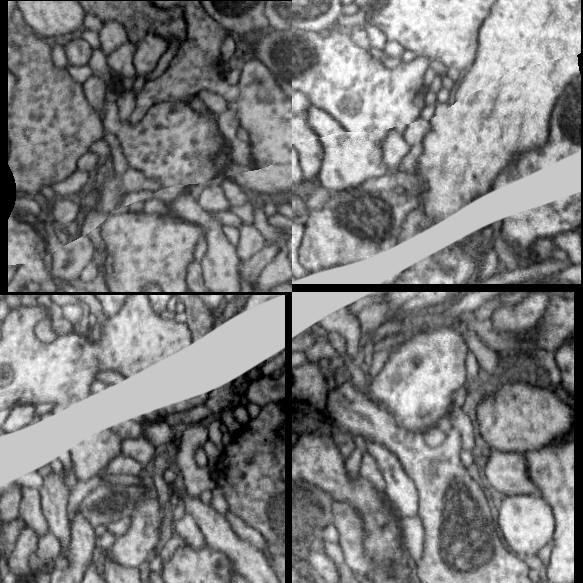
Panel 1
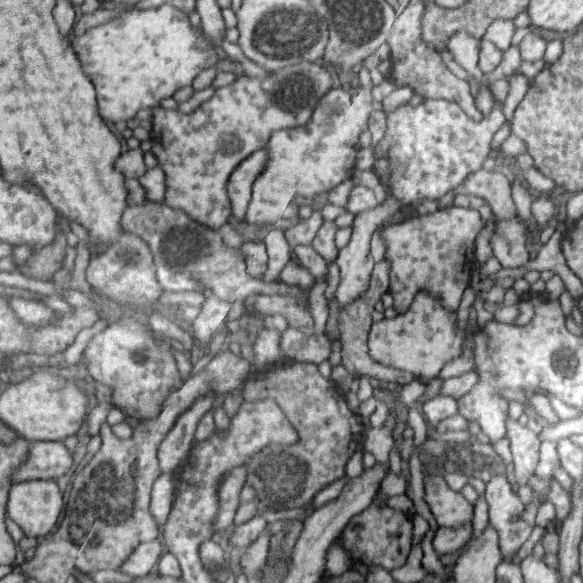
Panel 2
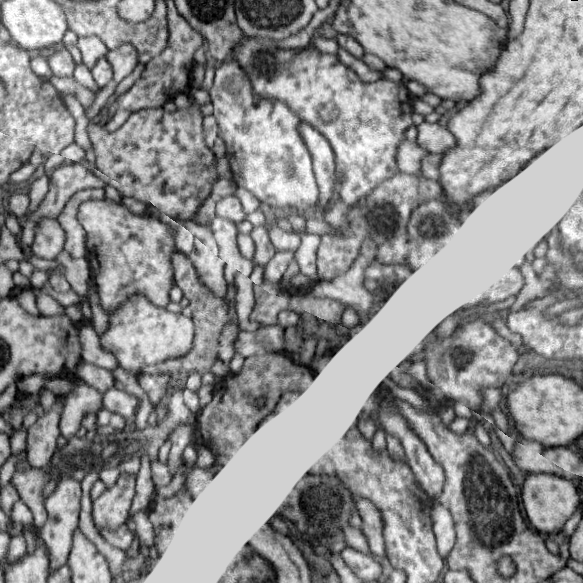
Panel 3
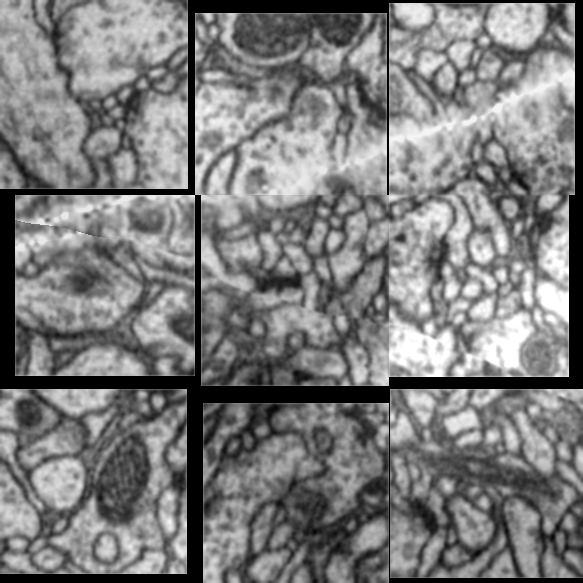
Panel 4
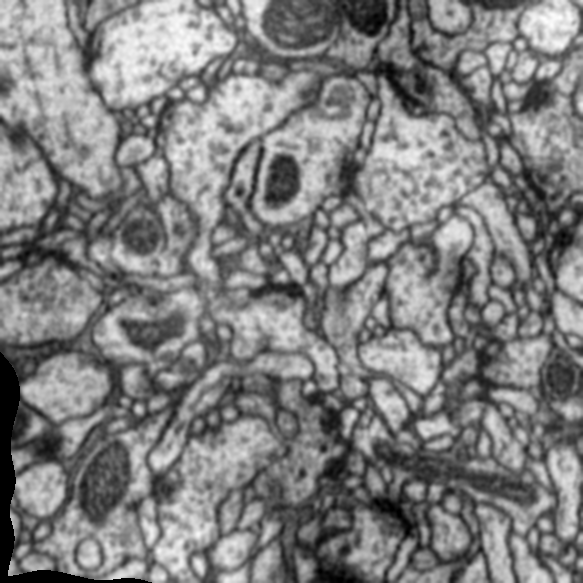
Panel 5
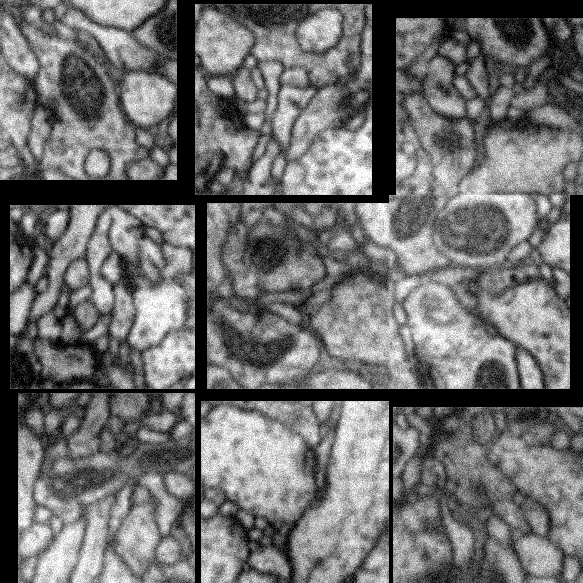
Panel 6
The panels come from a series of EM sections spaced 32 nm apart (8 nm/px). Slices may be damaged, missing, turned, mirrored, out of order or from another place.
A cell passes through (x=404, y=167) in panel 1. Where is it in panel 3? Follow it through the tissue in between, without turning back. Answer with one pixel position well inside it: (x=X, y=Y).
(x=430, y=164)

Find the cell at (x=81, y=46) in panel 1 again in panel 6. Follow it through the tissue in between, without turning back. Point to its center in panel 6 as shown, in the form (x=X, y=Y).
(x=244, y=90)

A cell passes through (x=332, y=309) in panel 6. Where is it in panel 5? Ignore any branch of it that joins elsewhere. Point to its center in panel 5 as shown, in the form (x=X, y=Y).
(x=46, y=303)

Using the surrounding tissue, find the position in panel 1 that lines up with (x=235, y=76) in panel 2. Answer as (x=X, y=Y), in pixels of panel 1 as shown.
(x=345, y=37)

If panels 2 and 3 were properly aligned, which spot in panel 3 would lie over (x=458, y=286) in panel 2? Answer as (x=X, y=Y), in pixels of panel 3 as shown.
(x=100, y=278)

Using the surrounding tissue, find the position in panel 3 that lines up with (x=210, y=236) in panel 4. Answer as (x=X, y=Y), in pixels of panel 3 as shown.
(x=362, y=235)

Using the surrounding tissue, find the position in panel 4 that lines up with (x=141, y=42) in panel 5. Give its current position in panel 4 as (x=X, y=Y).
(x=108, y=34)

